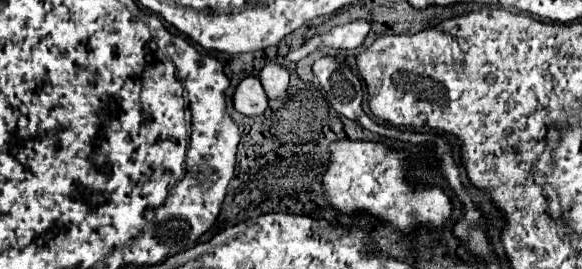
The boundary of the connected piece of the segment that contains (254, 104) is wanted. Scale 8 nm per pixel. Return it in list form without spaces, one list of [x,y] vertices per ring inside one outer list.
[[[249,76],[249,78],[241,80],[239,86],[235,88],[233,104],[235,104],[235,110],[245,116],[261,116],[269,106],[269,98],[267,98],[259,78]]]

